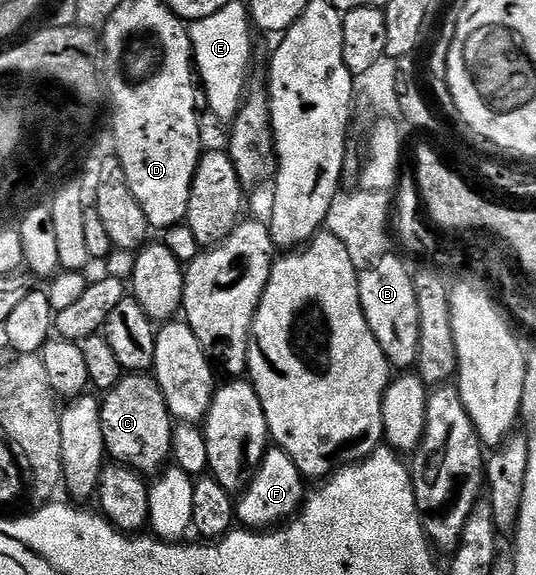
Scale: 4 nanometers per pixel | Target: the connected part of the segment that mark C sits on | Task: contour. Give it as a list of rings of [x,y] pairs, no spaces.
[[[149,374],[122,375],[118,384],[104,393],[100,403],[106,453],[116,463],[137,473],[160,473],[170,463],[173,455],[175,421],[169,414],[163,390],[159,390],[156,379]]]

